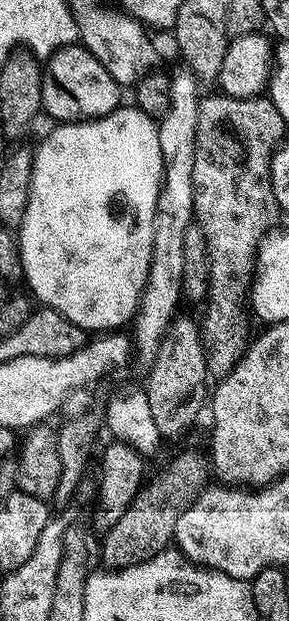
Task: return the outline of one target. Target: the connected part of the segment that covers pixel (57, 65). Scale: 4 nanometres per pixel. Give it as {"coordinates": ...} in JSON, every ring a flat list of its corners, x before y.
{"coordinates":[[82,44,60,46,53,51,42,67,42,83,42,113,56,118,54,121,59,124,83,124,112,114,121,106,119,82,105,72,101,60,97,60,97,56,90,54]]}

